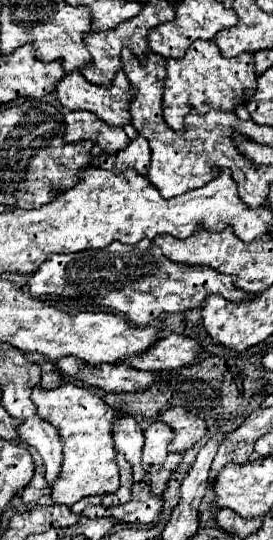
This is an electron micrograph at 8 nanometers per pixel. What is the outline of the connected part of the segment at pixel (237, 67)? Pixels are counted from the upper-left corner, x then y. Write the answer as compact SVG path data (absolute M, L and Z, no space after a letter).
M194 41L188 47L188 53L182 59L168 59L166 63L166 79L164 79L164 119L174 131L184 129L184 115L190 109L210 111L210 109L224 109L234 111L238 103L244 103L248 97L244 89L250 93L256 89L256 73L254 73L254 59L252 53L240 53L238 57L224 57L214 41Z

